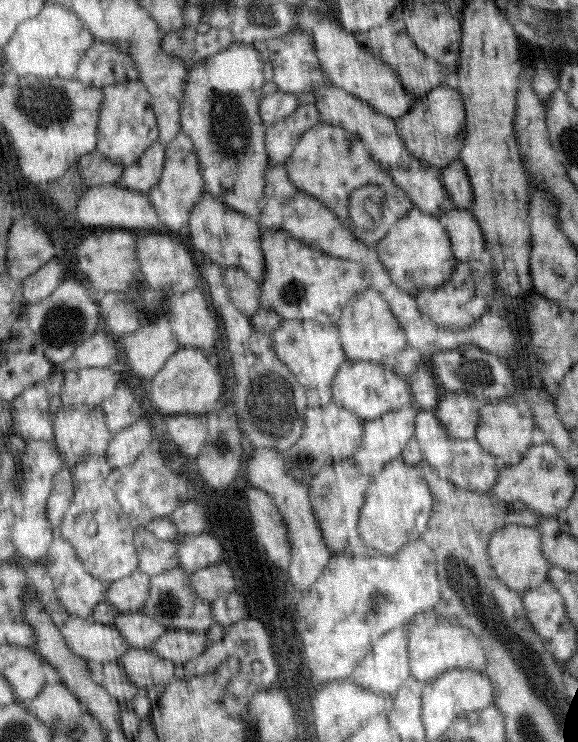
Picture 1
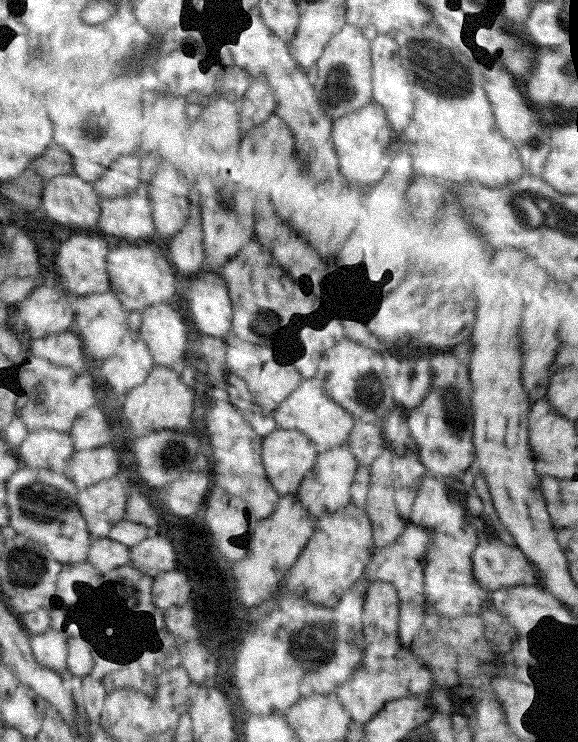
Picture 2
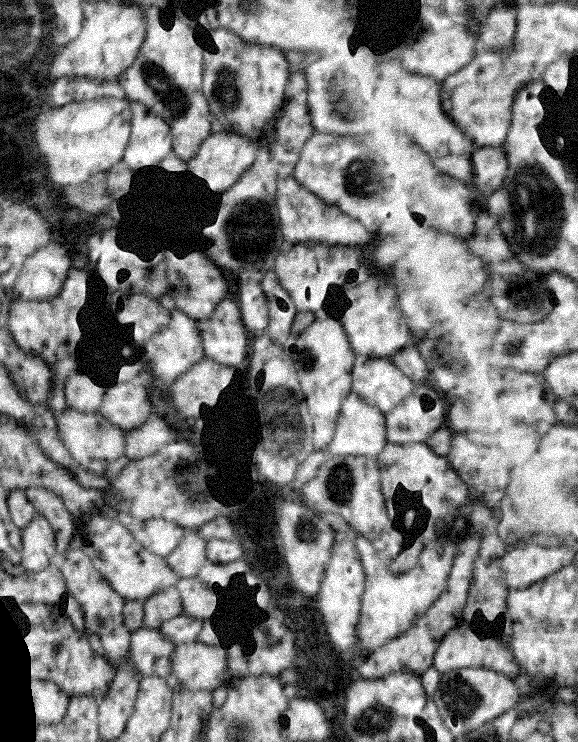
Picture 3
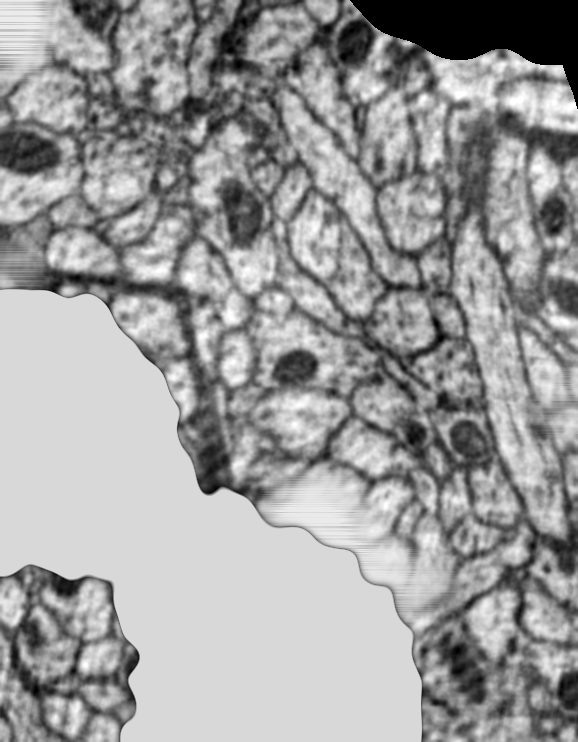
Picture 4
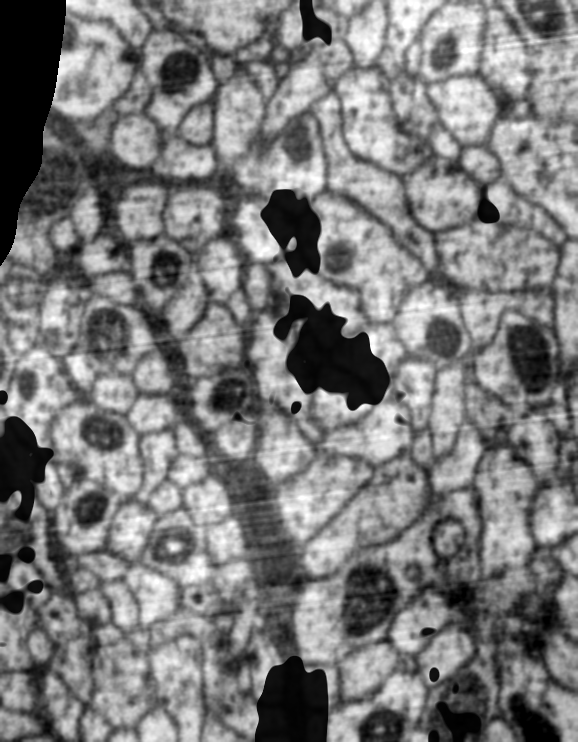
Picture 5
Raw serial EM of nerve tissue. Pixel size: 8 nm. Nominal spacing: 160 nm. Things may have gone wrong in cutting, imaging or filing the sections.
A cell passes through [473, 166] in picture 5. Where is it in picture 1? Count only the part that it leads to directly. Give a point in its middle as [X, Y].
[456, 180]

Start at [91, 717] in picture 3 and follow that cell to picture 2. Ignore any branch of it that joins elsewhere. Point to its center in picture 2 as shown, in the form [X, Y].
[17, 707]

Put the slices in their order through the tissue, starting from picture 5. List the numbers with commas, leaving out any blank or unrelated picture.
5, 2, 4, 1, 3

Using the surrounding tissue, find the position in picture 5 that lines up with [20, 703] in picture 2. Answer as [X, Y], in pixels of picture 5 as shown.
[70, 649]

